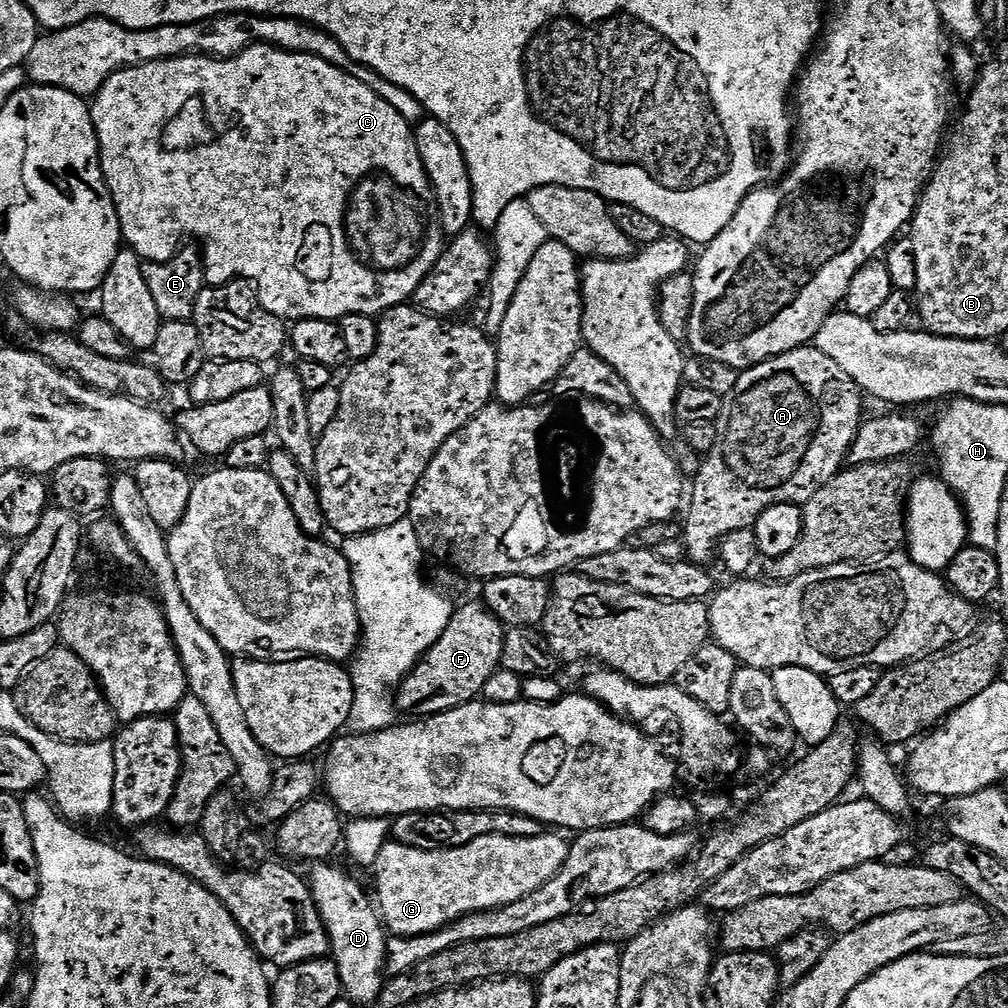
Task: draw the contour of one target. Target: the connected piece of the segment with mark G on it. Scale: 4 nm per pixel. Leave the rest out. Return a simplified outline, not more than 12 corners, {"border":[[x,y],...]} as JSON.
{"border":[[563,835],[441,852],[390,842],[374,900],[393,936],[534,894]]}

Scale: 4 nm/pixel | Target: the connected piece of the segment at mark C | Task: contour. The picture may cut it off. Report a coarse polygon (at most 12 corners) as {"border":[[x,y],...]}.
{"border":[[252,44],[91,101],[123,243],[285,322],[444,253],[413,125]]}

